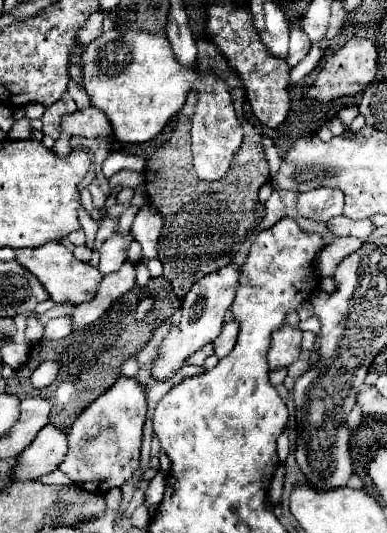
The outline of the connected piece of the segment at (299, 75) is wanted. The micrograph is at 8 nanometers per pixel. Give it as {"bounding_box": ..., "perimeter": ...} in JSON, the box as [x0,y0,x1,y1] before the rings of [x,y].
{"bounding_box":[289,43,323,87],"perimeter":[[[315,43],[313,47],[311,47],[311,51],[307,53],[307,57],[291,71],[291,79],[289,79],[289,87],[293,87],[293,85],[297,85],[305,75],[309,75],[317,65],[319,65],[319,61],[321,61],[321,57],[323,57],[323,53],[321,53],[321,47],[319,47],[319,43]]]}

